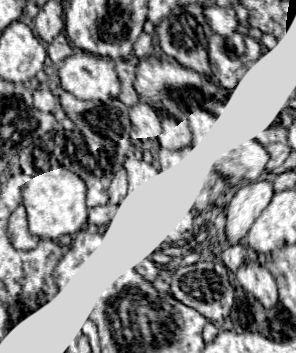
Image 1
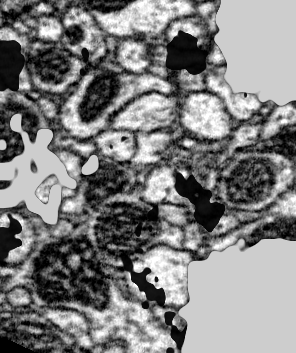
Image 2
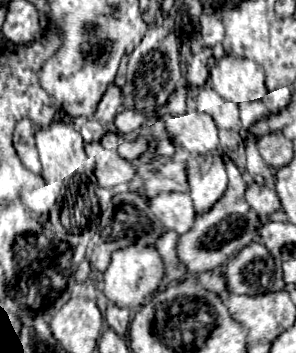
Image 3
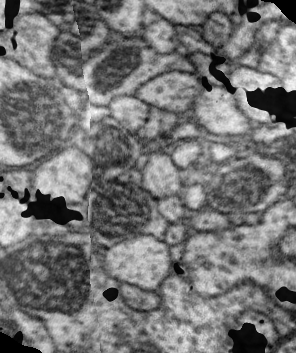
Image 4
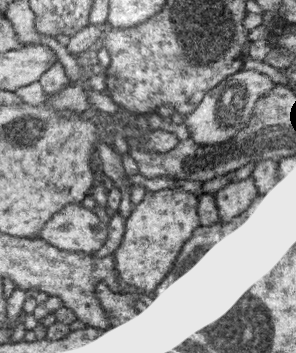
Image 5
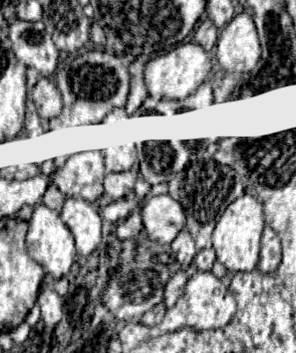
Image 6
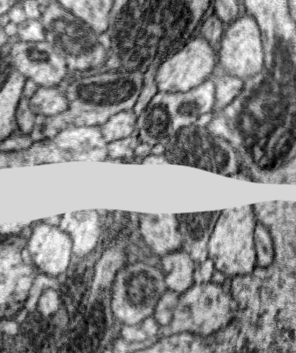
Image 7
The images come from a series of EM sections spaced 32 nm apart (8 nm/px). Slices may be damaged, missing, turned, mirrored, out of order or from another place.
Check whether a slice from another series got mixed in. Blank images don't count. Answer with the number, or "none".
5

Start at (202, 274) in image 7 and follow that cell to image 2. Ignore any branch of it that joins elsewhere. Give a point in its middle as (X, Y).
(194, 237)

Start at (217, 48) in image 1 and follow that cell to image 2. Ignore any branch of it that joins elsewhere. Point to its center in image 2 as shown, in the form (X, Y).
(83, 36)

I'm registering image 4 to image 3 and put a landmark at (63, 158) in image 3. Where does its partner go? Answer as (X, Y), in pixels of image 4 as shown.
(141, 260)

